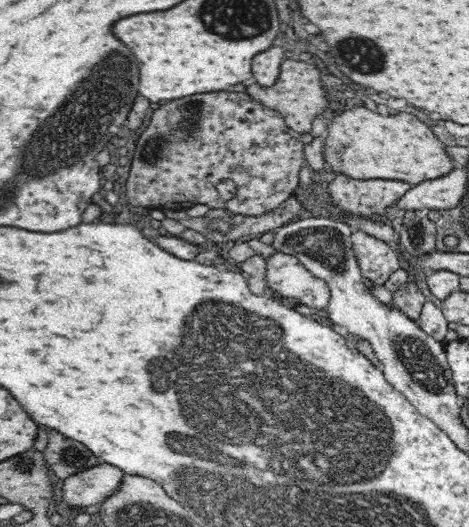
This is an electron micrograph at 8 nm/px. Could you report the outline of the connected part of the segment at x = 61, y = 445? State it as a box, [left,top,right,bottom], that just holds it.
[42,429,102,480]

